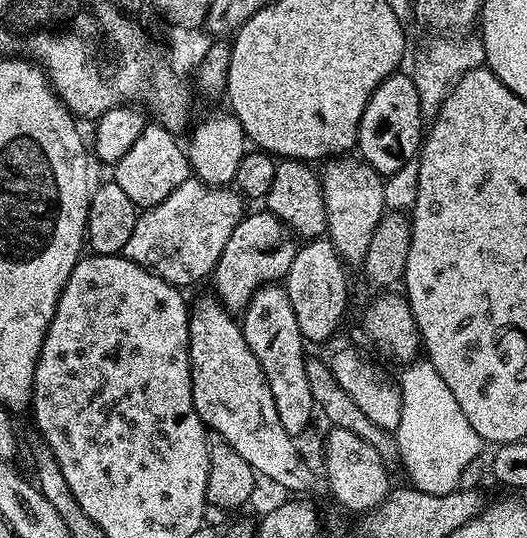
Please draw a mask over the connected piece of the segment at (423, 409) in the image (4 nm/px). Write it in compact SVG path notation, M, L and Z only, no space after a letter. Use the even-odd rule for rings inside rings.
M428 359L406 364L399 374L402 391L402 419L395 432L397 457L409 476L408 484L431 495L447 495L459 488L459 475L467 463L482 456L483 442L475 427L467 423L467 415L459 411L451 387L439 379L439 371Z

